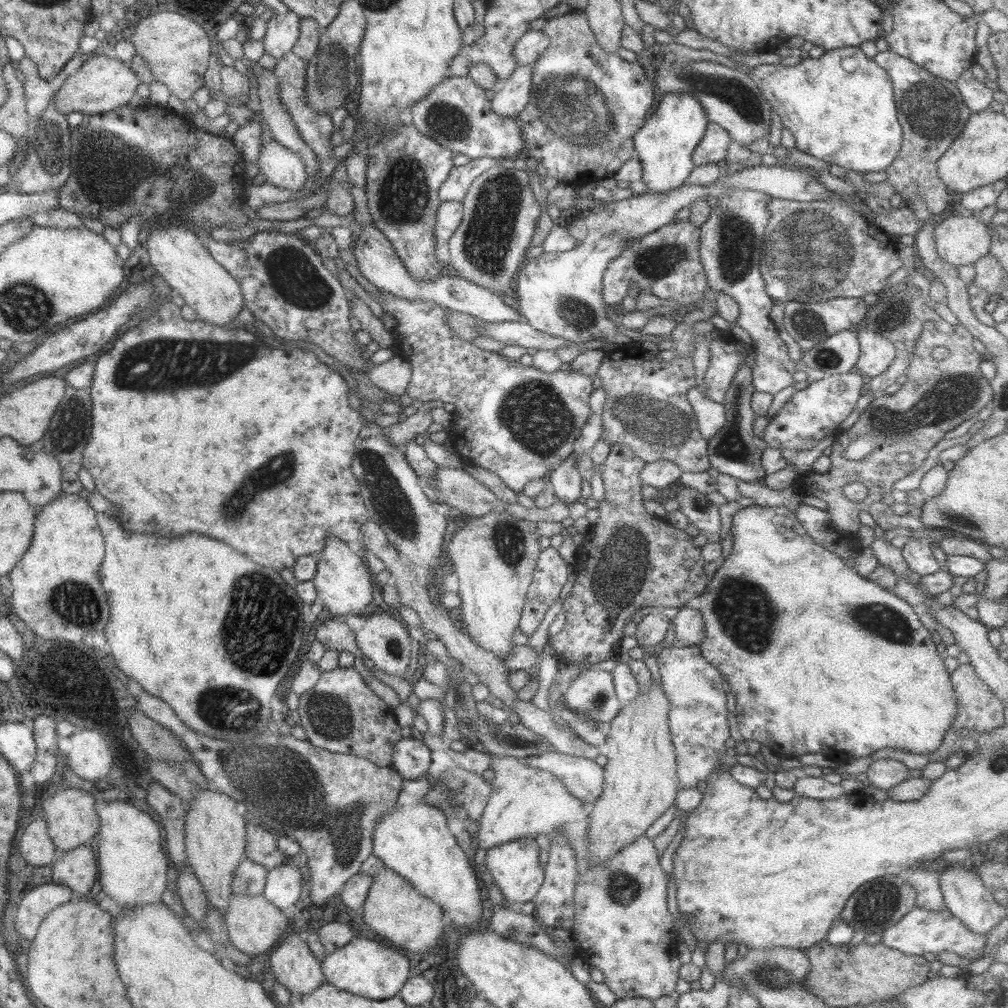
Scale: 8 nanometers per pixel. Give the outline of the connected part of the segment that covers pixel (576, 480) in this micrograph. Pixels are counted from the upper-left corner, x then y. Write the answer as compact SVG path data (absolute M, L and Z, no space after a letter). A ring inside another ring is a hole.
M572 453L562 463L553 468L550 474L550 485L557 501L574 503L581 496L583 479L577 468L577 456Z

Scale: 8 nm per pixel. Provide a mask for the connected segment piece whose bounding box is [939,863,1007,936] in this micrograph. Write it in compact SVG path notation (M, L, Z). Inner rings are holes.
M962 863L948 867L939 872L940 890L944 896L946 910L957 920L960 920L971 932L988 935L1007 916L1006 907L994 900L993 893L986 889L982 879L973 869L967 869Z

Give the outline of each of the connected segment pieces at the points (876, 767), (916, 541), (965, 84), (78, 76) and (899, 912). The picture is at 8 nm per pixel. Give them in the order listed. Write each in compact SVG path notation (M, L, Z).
M891 758L872 761L866 770L866 778L870 780L873 790L890 790L910 777L909 768L904 763Z
M911 537L901 548L902 556L909 570L920 577L939 571L938 562L932 555L932 542L934 541L930 538Z
M965 70L955 82L962 103L972 112L980 113L989 109L993 91L985 83L974 78L972 70Z
M96 52L85 57L84 63L75 74L66 77L64 84L53 98L54 107L58 113L65 115L73 112L83 115L110 113L128 106L130 100L136 95L138 84L140 84L140 79L129 64L116 57L109 58L106 53Z
M886 874L880 878L862 883L843 907L843 912L838 919L850 924L854 931L863 932L865 935L882 934L901 920L910 910L915 908L916 893L899 875Z

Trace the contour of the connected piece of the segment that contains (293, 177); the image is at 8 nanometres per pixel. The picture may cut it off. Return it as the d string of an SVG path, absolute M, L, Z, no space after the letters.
M274 140L261 144L257 163L266 183L287 190L293 197L306 183L306 169L300 156Z

